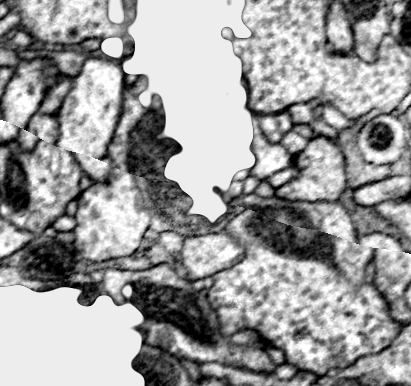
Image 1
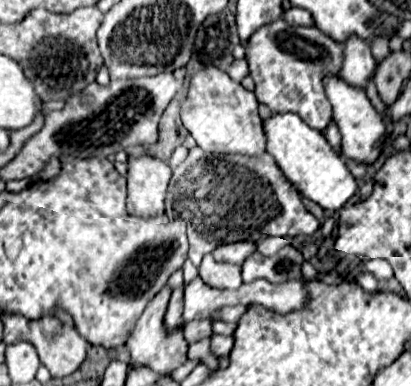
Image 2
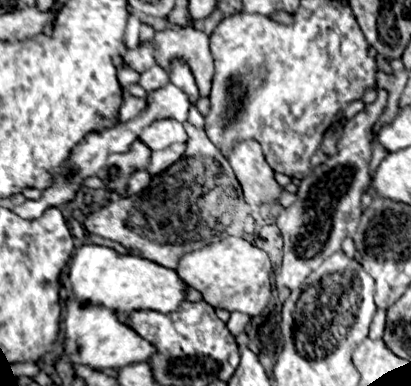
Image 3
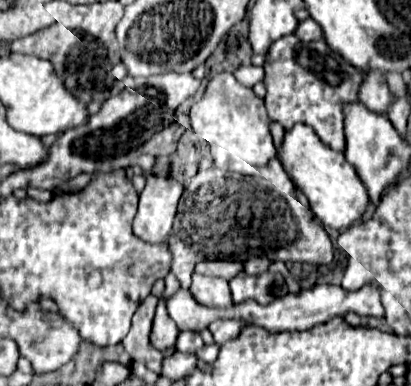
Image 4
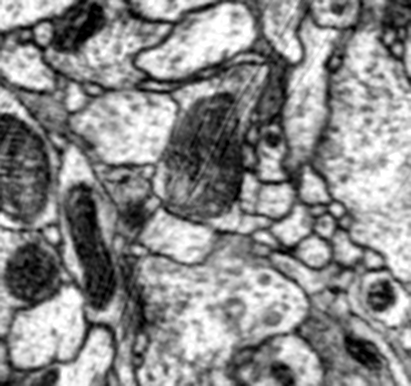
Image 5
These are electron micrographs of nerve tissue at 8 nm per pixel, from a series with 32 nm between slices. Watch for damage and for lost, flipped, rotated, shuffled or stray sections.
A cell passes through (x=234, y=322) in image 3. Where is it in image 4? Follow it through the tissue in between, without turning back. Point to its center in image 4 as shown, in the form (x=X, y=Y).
(x=249, y=76)

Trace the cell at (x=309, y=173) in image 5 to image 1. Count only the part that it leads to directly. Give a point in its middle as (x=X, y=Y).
(x=269, y=124)

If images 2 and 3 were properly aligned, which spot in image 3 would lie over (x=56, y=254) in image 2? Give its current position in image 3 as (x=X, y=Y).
(x=311, y=62)

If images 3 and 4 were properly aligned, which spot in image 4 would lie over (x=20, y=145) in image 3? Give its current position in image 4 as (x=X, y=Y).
(x=326, y=363)

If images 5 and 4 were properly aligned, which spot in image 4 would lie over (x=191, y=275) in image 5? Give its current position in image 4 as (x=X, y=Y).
(x=121, y=238)

